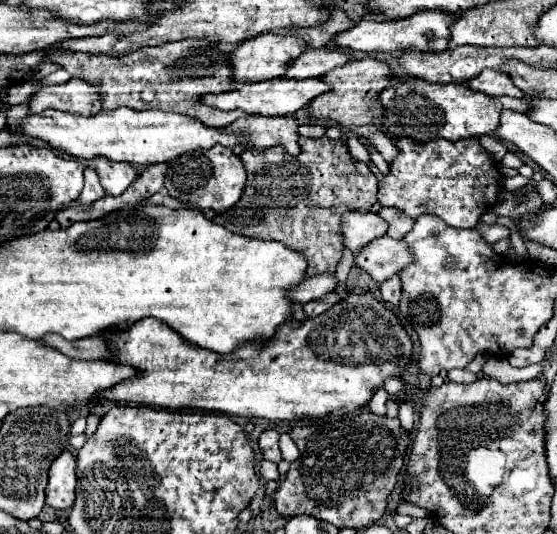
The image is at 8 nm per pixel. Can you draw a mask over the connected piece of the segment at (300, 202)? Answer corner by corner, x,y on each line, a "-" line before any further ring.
300,137
300,153
290,155
286,149
270,147
270,149
246,149
240,153
242,159
256,159
256,201
252,207
244,207
244,199
238,205
232,205
228,211
214,215
212,221
224,225
228,231
262,241
280,241
294,251
300,251
308,259
308,275
334,273
342,259
342,233
340,233
340,217
346,211
370,211
376,203
378,179
368,169
366,163
354,159
348,151
348,145
342,141
334,141
330,137

